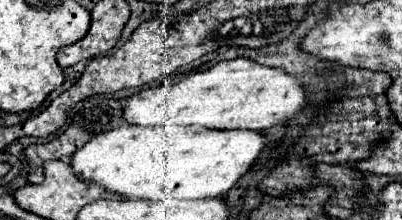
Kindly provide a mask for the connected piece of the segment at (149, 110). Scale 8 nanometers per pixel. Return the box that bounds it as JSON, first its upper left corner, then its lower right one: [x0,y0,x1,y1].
[122,58,306,132]

